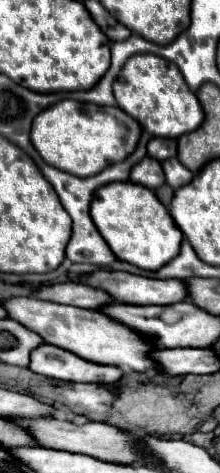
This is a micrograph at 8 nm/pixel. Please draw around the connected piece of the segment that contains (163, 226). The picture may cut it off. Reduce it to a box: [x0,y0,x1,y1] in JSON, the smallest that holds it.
[91,182,183,270]

